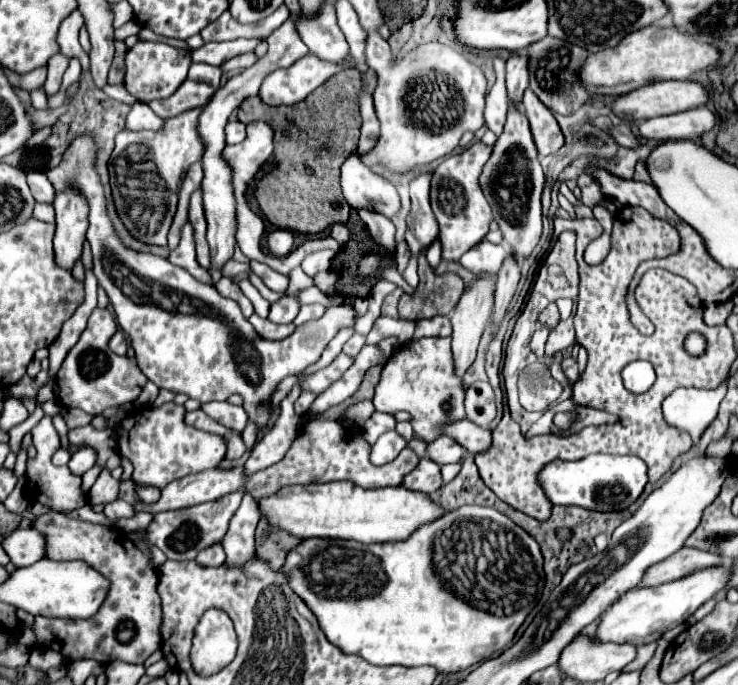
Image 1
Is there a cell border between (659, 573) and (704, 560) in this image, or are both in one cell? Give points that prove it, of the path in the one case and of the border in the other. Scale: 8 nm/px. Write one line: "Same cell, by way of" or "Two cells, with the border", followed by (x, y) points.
Same cell, by way of (681, 563)

